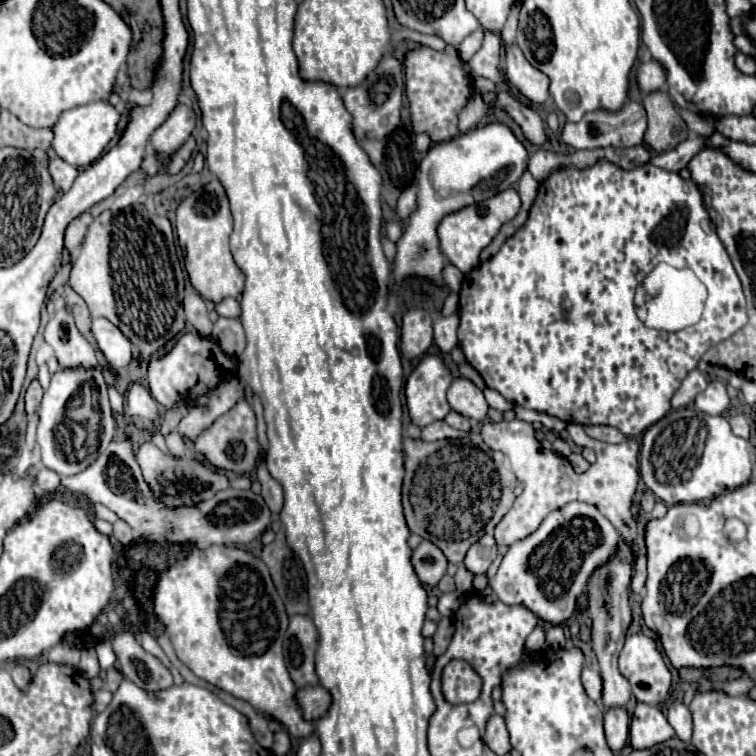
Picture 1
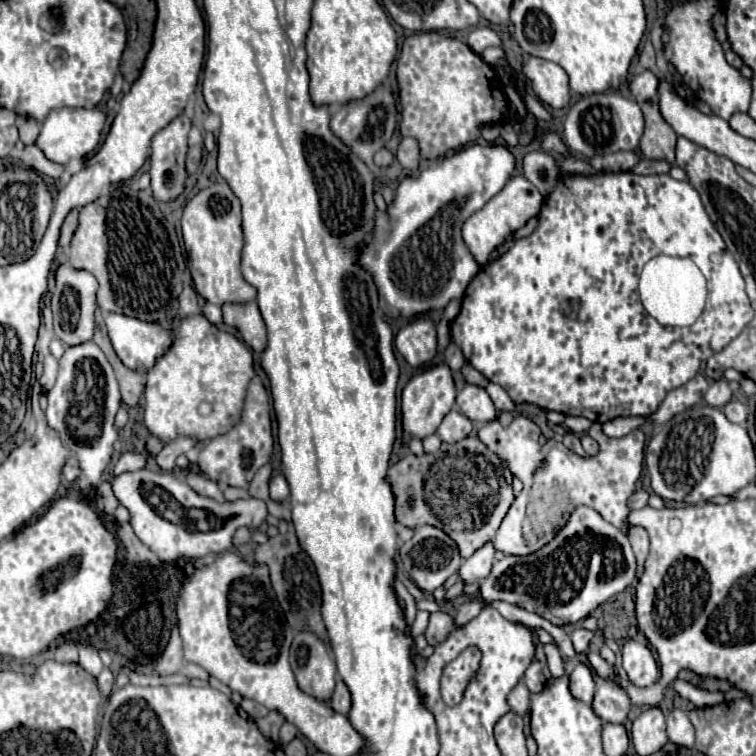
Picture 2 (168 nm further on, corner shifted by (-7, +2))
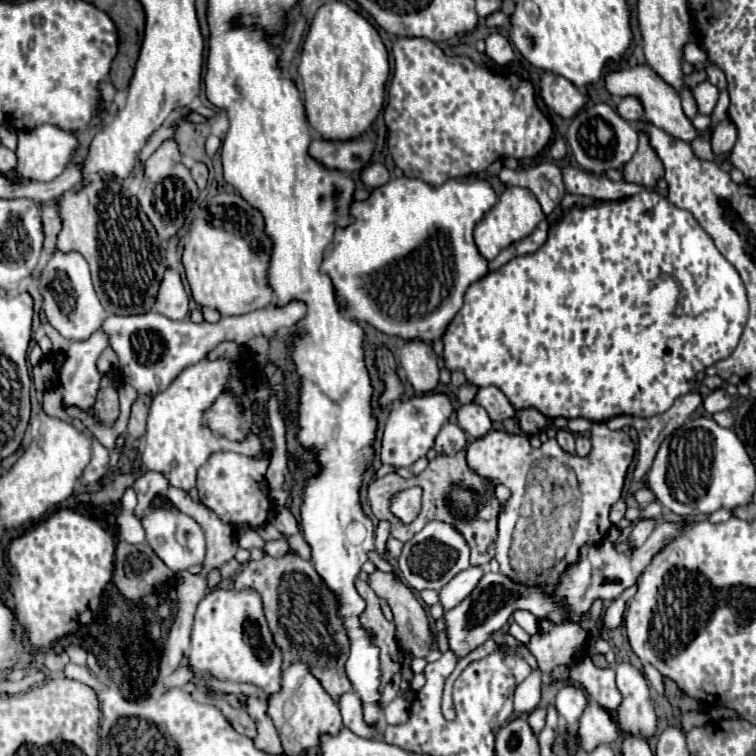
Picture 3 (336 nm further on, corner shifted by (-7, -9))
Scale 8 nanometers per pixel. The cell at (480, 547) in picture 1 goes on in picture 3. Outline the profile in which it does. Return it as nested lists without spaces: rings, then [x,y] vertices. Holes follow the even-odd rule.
[[[470,567],[466,571],[460,571],[454,579],[450,579],[450,583],[446,583],[446,587],[442,587],[438,591],[440,597],[440,605],[444,611],[456,607],[462,599],[466,599],[472,589],[478,585],[482,577],[482,569],[480,567]]]

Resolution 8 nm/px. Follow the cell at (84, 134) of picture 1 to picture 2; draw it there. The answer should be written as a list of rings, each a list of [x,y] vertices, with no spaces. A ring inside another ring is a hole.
[[[60,108],[48,114],[48,118],[42,124],[40,136],[36,140],[36,146],[58,164],[68,164],[72,158],[84,160],[90,156],[98,144],[102,142],[102,130],[106,124],[106,112],[100,108]]]

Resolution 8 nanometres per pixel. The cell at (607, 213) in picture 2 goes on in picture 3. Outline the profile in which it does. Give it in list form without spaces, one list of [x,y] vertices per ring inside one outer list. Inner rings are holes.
[[[642,189],[638,195],[632,195],[622,201],[598,201],[592,207],[568,211],[560,221],[556,221],[550,227],[546,243],[536,253],[514,257],[500,269],[490,271],[482,279],[474,281],[464,295],[462,309],[454,315],[442,337],[444,343],[442,357],[448,371],[462,371],[472,385],[476,387],[496,385],[516,409],[534,407],[542,415],[552,419],[584,417],[590,421],[608,421],[614,415],[652,417],[670,409],[680,395],[690,393],[698,371],[704,371],[716,361],[726,359],[734,351],[744,331],[746,319],[748,319],[748,301],[746,301],[746,289],[742,287],[742,279],[738,271],[734,271],[734,267],[716,249],[710,235],[702,231],[702,227],[688,211],[674,207],[666,197],[658,195],[652,189]],[[658,271],[670,271],[670,275],[678,275],[678,279],[682,279],[682,287],[686,287],[686,295],[682,297],[682,303],[678,303],[680,295],[678,295],[678,283],[674,283],[674,279],[666,279],[666,283],[654,283],[654,287],[650,287],[650,279],[654,279]],[[678,305],[682,307],[682,315],[674,313]]]

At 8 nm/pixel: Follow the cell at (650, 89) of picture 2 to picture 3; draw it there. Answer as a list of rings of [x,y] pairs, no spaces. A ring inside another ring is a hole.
[[[624,97],[618,107],[616,107],[618,115],[622,115],[622,119],[626,119],[628,123],[636,123],[638,119],[644,117],[644,109],[642,103],[636,97]]]

